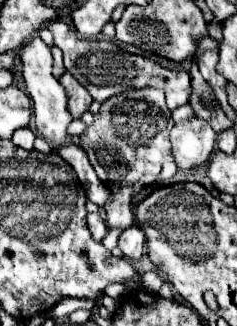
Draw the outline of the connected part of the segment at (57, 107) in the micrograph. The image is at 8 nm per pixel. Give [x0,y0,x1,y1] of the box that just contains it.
[21,38,73,146]

